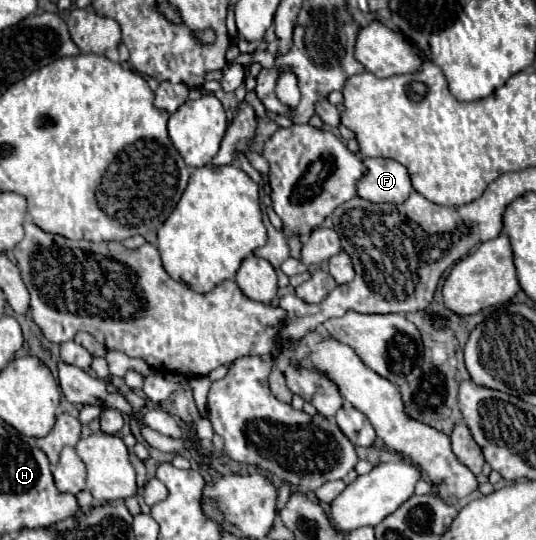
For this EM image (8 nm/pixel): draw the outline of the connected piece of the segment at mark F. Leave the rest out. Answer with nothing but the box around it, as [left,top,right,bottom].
[356,157,412,203]

